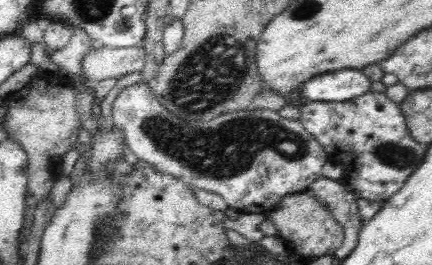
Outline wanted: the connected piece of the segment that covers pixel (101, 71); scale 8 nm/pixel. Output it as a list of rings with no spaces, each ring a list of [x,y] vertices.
[[[94,45],[81,60],[83,76],[92,84],[107,78],[120,78],[137,72],[144,64],[145,51],[139,46],[107,48]]]

